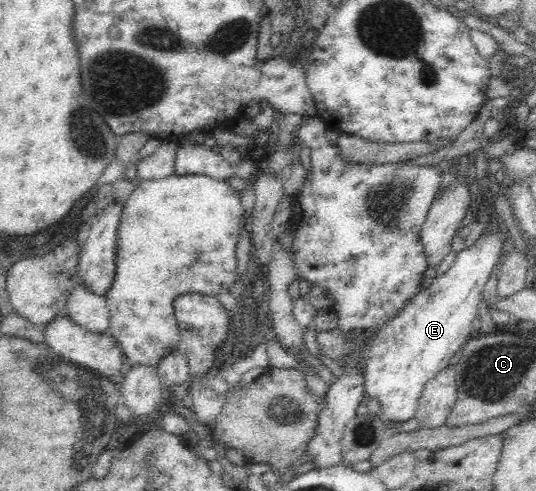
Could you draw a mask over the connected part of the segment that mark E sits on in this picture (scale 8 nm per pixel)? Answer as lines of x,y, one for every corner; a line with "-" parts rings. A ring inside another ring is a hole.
496,215
495,220
491,216
488,220
489,232
469,248
458,252
451,267
436,277
429,287
417,292
415,298
403,304
399,314
387,320
375,332
375,336
371,336
371,340
359,343
346,340
336,328
318,332
316,336
320,352
341,365
345,358
351,358
357,351
356,356
364,364
362,374
366,377
365,393
380,403
380,418
387,425
407,422
415,416
424,387
439,372
449,367
455,352
474,335
472,324
476,320
485,283
508,241
-
363,343
365,346
362,346

